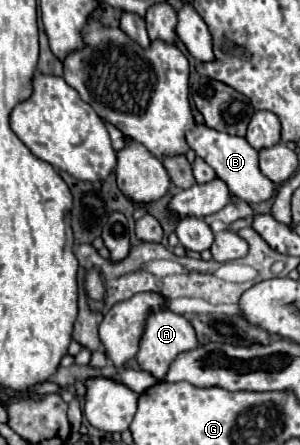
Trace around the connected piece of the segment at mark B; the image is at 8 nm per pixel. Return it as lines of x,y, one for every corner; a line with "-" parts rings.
195,124
185,134
185,140
187,140
187,146
195,152
195,156
201,158
203,162
207,162
215,170
215,176
221,178
229,186
229,192
235,194
237,198
241,198
249,204
257,204
257,202
267,200
273,194
275,184
261,174
259,164
257,164
257,150
251,148
245,138
221,134
219,130
213,130
205,124

